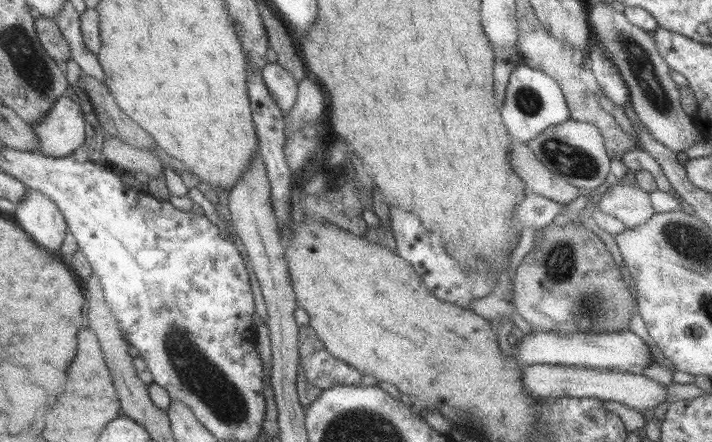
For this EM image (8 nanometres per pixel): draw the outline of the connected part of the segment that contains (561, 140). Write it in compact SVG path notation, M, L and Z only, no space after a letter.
M567 118L561 124L545 128L541 134L531 138L526 146L546 170L577 189L589 189L594 193L610 173L610 159L607 157L602 136L597 128L588 122Z

